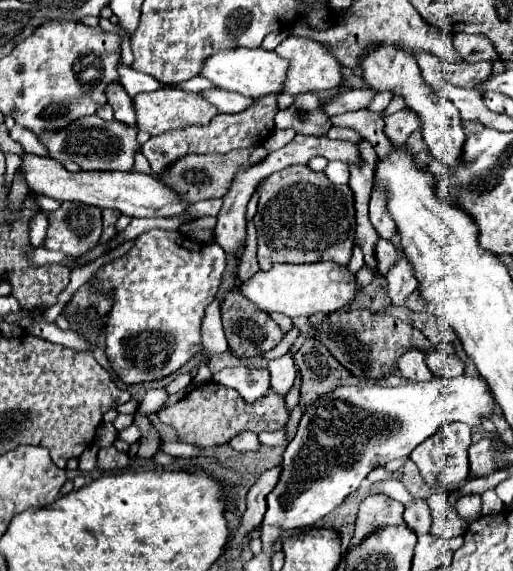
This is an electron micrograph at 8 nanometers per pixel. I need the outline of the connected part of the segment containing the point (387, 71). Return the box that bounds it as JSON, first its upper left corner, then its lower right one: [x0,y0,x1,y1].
[362,48,466,168]

